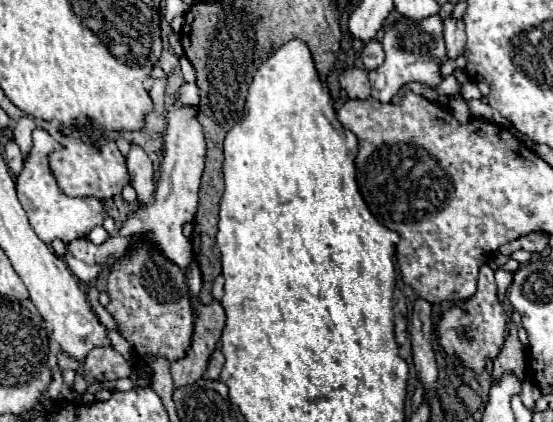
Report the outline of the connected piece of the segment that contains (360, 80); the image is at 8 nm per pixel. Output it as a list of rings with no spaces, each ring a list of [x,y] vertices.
[[[352,66],[352,68],[344,68],[338,76],[340,86],[348,92],[350,98],[368,98],[370,96],[370,80],[368,80],[368,72],[364,68]]]

